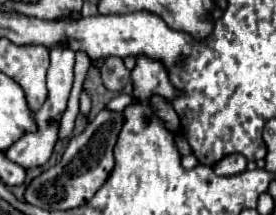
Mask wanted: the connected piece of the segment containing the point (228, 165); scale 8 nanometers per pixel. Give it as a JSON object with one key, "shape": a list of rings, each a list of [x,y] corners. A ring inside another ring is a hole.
{"shape":[[[231,154],[229,158],[223,158],[221,162],[217,162],[217,166],[213,166],[213,170],[219,174],[219,176],[233,176],[233,174],[239,174],[243,172],[247,166],[247,158],[241,156],[241,154]]]}

